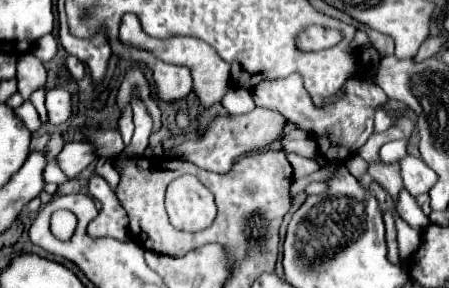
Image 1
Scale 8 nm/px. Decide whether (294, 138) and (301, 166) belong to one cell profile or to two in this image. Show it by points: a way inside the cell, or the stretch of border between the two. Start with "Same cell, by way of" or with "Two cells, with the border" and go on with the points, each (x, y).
Two cells, with the border (285, 153), (298, 153), (303, 157), (319, 160)

